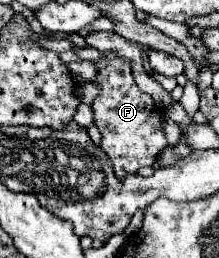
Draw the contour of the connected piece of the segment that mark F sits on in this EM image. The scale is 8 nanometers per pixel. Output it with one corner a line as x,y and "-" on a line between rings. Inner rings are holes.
107,54
107,58
97,64
97,68
99,76
95,84
99,84
101,94
91,104
95,112
95,126
101,130
101,148
111,158
115,176
123,180
143,166
153,166
157,154
167,146
167,138
161,128
161,112
151,96
139,92
127,60

